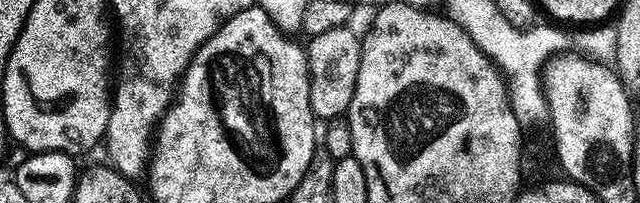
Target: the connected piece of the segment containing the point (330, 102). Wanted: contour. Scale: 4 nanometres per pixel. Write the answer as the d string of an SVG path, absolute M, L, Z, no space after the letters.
M346 25L339 29L331 29L308 40L311 109L318 120L342 118L348 112L351 97L355 97L355 77L359 77L361 35L353 32L351 28L352 26Z

